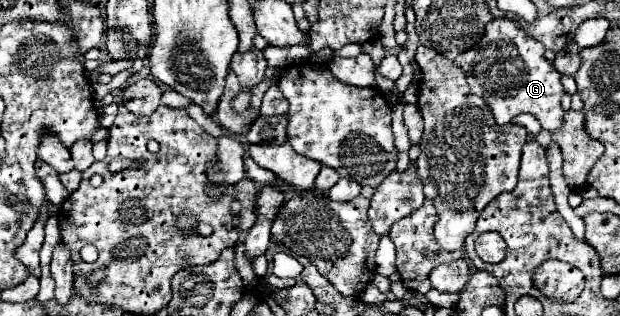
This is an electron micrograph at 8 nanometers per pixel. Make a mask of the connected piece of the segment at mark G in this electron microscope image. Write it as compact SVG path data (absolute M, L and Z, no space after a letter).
M506 18L488 22L482 40L468 52L462 52L454 62L464 70L472 94L486 100L500 126L510 124L512 118L522 112L534 114L544 130L556 130L562 124L564 110L560 98L564 96L564 90L560 74L544 58L544 46L528 36L518 22Z

